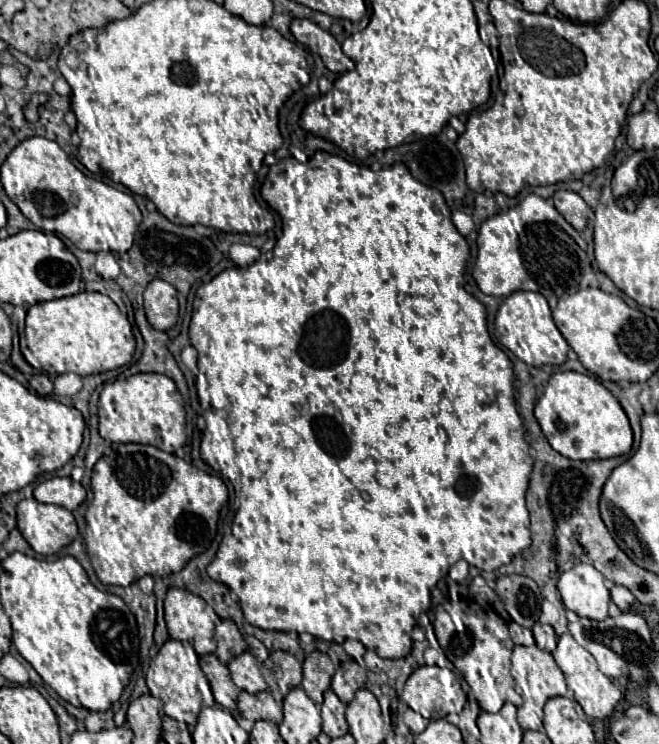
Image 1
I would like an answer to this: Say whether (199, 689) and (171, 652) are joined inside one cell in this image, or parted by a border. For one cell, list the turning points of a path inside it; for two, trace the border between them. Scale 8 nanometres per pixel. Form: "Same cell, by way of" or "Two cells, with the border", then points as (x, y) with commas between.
Same cell, by way of (201, 680), (188, 668), (180, 650)

